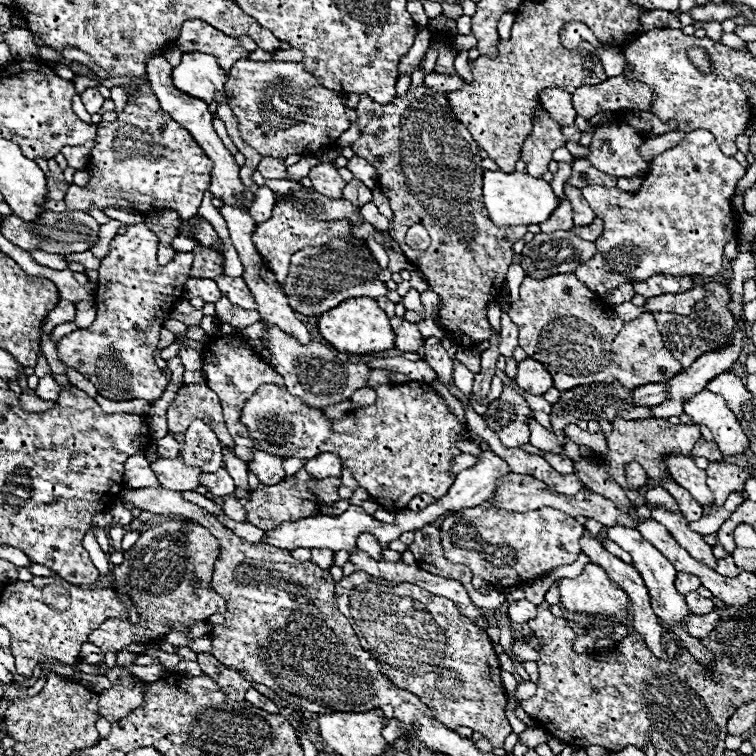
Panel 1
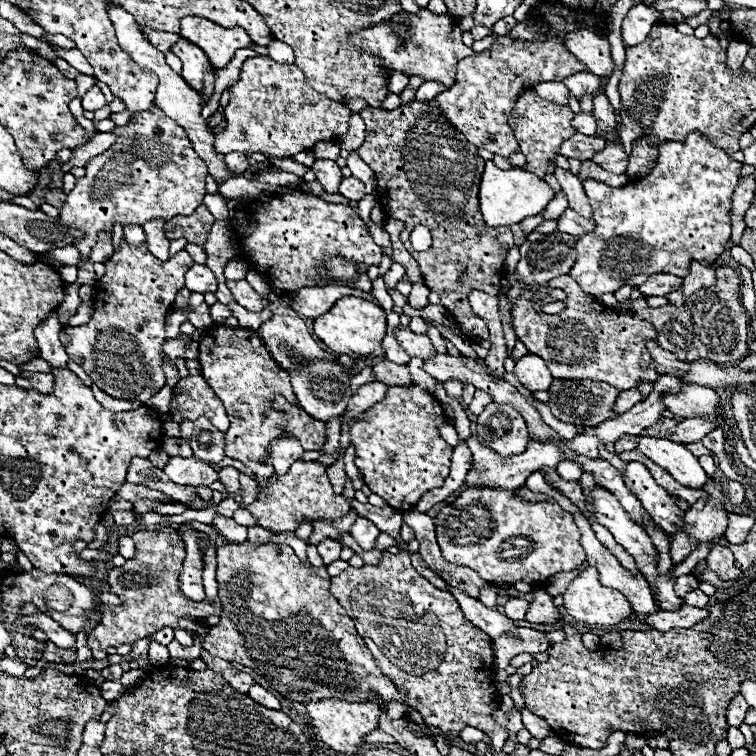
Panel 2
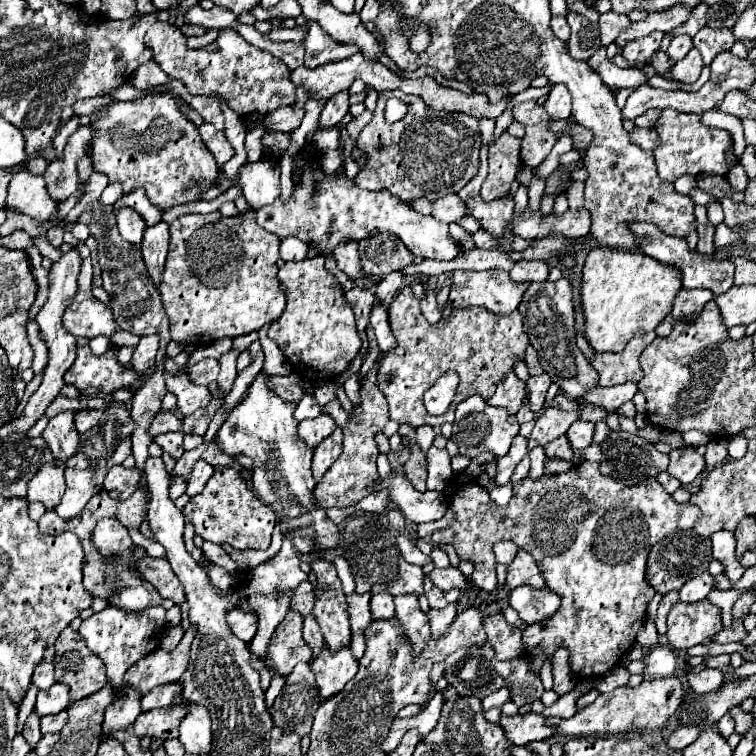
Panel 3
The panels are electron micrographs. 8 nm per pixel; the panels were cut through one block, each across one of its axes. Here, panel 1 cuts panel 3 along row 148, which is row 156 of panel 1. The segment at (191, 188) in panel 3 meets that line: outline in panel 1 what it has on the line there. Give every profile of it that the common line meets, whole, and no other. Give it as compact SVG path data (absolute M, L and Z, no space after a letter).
M140 86L140 96L136 100L128 100L126 108L118 112L116 122L100 122L96 146L90 152L90 184L88 188L80 188L72 184L66 192L66 206L68 210L80 210L88 212L88 208L94 204L96 208L130 208L138 212L160 212L160 210L174 210L182 220L188 220L198 214L200 202L204 198L204 192L210 186L210 172L212 172L212 160L204 154L204 150L192 140L192 134L186 132L176 120L172 120L166 112L162 112L154 92L150 86Z

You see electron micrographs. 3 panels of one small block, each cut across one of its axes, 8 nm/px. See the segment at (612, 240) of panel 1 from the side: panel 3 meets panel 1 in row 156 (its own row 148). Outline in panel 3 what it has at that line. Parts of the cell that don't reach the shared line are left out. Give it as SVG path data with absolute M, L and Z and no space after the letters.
M664 108L660 118L654 124L654 130L658 132L660 144L654 150L656 156L656 166L658 166L658 174L662 180L666 182L674 182L678 176L684 174L692 174L692 176L700 176L700 174L728 174L728 162L726 162L726 152L732 150L732 134L728 130L720 130L720 128L712 128L702 124L700 116L696 114L684 114L672 108Z

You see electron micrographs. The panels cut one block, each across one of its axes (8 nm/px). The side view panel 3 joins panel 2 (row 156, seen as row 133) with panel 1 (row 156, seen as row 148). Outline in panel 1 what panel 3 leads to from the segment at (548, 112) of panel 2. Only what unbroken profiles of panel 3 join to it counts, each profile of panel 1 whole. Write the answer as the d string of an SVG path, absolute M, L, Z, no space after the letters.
M538 108L534 116L534 128L522 148L522 160L528 166L528 174L540 178L544 172L548 172L552 152L564 144L566 142L560 132L560 126L550 118L544 108Z

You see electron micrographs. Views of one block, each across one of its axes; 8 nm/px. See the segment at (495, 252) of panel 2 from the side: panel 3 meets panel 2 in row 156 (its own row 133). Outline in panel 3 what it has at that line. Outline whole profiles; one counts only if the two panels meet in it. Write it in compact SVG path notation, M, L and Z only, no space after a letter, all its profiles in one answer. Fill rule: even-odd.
M384 90L378 98L374 118L356 138L356 146L368 156L366 168L360 168L360 174L354 180L356 186L366 190L388 190L404 202L418 196L436 200L444 194L460 192L476 176L482 136L478 120L468 114L440 114L416 96L406 96L398 90ZM392 96L404 100L410 110L404 120L388 124L384 120L384 106Z

